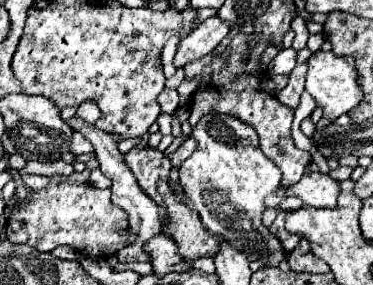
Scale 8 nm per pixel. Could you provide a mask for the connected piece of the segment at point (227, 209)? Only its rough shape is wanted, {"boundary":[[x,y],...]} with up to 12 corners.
{"boundary":[[203,115],[179,181],[203,225],[285,267],[261,223],[281,171],[256,131]]}

